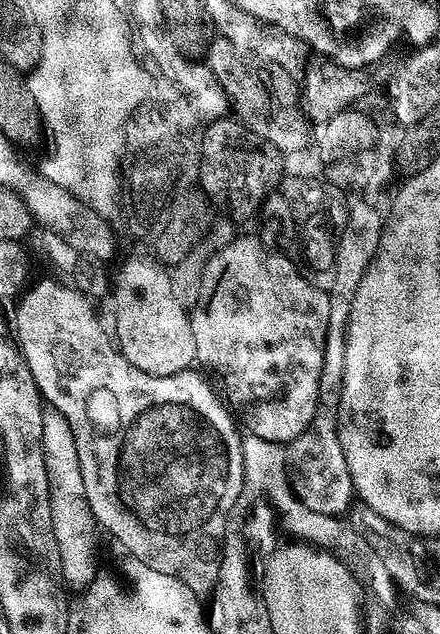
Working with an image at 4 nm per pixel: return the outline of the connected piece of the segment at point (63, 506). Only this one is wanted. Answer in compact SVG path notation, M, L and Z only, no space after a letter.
M54 411L43 415L43 454L49 485L51 526L55 543L54 552L59 552L59 565L63 568L62 580L75 589L86 590L97 573L95 569L95 516L91 514L85 499L85 483L81 483L81 467L77 463L76 443L69 425L62 415Z

